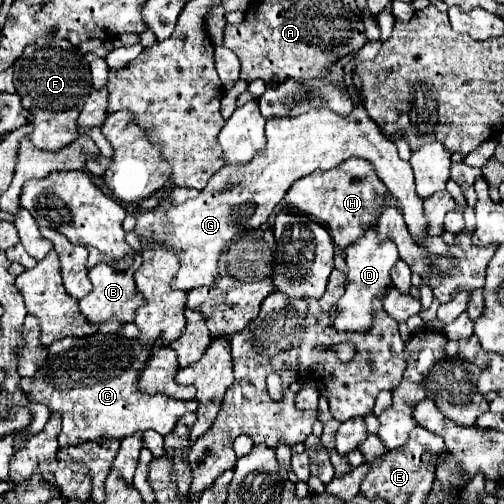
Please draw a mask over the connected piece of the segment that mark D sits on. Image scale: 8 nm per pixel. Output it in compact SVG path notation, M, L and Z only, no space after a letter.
M374 230L366 232L356 244L348 246L346 250L346 264L348 264L348 274L346 274L346 292L336 304L336 312L332 318L332 324L338 332L358 332L358 334L368 334L372 328L372 302L376 298L384 298L386 292L390 290L390 270L394 268L398 260L398 250L392 240L380 242L378 234Z

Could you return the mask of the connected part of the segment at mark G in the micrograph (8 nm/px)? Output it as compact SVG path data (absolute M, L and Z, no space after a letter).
M322 102L296 118L270 118L266 122L264 156L256 156L246 166L220 168L196 198L166 210L168 230L164 240L158 240L158 244L174 250L180 258L180 270L172 280L172 288L190 292L192 288L200 286L214 286L218 276L218 260L224 250L246 234L242 230L258 230L262 224L266 224L274 206L280 204L292 182L312 174L314 170L330 170L352 156L372 162L378 178L400 200L408 230L416 236L426 236L428 222L422 214L422 200L414 192L410 162L398 158L396 144L392 144L380 132L362 104L358 104L348 116L340 116L332 112L326 102Z

